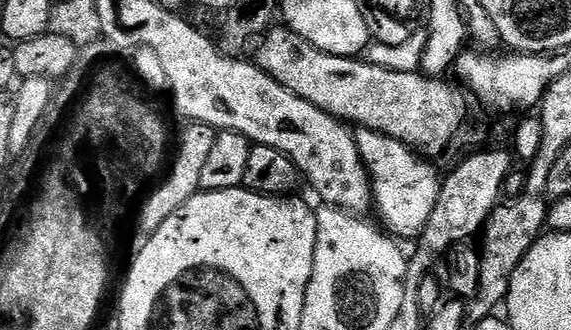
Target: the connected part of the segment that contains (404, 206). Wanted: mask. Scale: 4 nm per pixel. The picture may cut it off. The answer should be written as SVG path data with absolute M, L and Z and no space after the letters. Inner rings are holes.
M358 127L354 131L355 143L358 152L362 156L363 165L366 167L368 177L371 179L371 193L374 209L378 210L382 227L394 237L416 239L422 235L425 224L429 222L433 208L436 207L437 196L441 185L439 175L437 176L432 163L416 154L410 147L401 144L399 141L386 137L375 130Z

